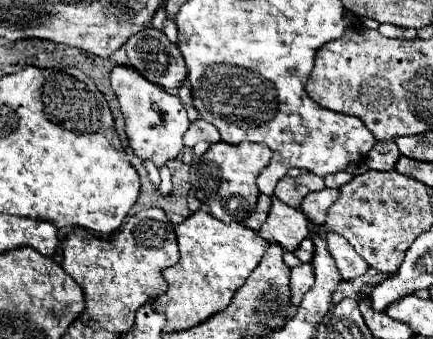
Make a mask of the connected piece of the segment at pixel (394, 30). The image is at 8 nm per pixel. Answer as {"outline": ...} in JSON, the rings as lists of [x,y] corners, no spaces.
{"outline":[[[379,25],[379,33],[383,37],[393,37],[393,39],[417,39],[417,29],[405,29],[395,25]]]}

